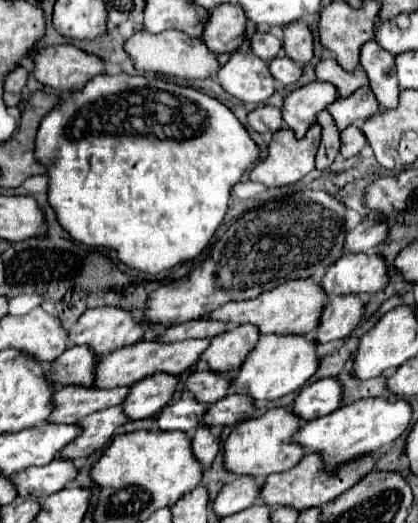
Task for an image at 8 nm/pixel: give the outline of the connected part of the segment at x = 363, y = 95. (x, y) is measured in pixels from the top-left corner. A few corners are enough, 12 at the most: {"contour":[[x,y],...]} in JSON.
{"contour":[[364,86],[338,98],[326,110],[336,126],[348,128],[380,112],[374,92]]}

